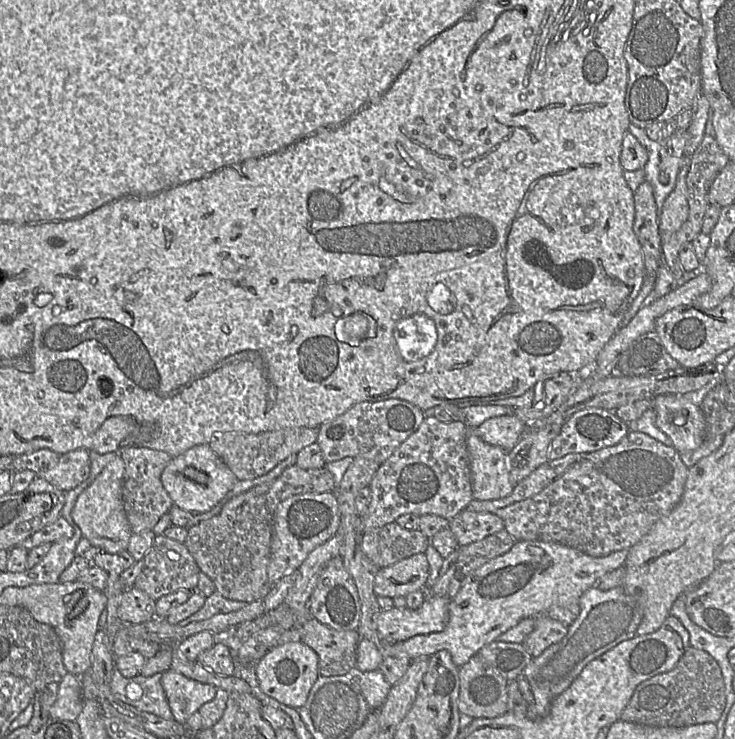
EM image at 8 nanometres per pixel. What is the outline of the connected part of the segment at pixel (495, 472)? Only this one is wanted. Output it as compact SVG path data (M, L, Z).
M470 429L466 444L473 499L497 500L510 495L515 485L510 481L506 467L507 452L501 447L484 442Z

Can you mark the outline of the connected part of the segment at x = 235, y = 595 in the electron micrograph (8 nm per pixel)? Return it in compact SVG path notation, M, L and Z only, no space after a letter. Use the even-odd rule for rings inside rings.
M296 465L290 466L276 480L232 496L224 504L219 514L191 526L184 544L195 559L200 571L211 578L215 583L216 591L222 596L248 604L263 600L270 590L267 569L271 557L274 515L279 504L298 494L334 492L334 490L333 477L324 467L302 469Z

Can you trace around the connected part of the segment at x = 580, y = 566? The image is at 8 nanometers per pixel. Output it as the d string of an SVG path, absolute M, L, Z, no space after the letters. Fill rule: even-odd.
M518 541L505 554L498 556L467 575L457 595L449 601L449 617L441 632L416 635L406 641L395 642L394 652L411 660L429 658L435 653L446 650L454 664L461 667L486 645L496 641L500 635L518 625L522 620L547 613L555 606L577 602L580 597L608 573L623 566L628 549L612 552L603 557L592 557L583 552L561 544Z

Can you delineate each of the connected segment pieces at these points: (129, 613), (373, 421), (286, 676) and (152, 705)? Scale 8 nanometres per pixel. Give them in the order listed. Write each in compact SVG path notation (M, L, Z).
M134 587L124 589L117 608L122 624L140 624L156 617L156 600Z
M405 400L362 402L321 424L316 443L320 446L326 463L345 457L363 457L381 465L419 428L424 419L423 411Z
M301 641L289 642L271 649L254 666L259 690L278 702L295 708L301 708L309 692L319 677L319 657L317 653Z
M114 668L111 691L117 699L140 711L154 714L165 720L173 720L161 685L162 675L158 673L149 677L137 675L125 678Z

